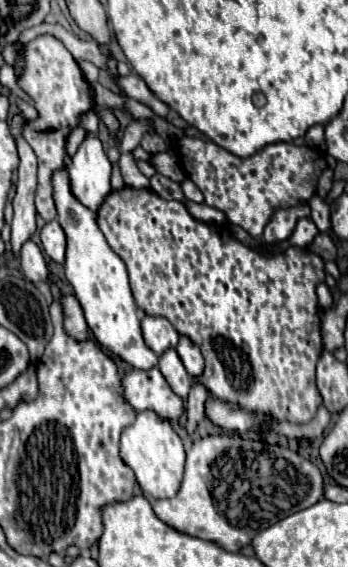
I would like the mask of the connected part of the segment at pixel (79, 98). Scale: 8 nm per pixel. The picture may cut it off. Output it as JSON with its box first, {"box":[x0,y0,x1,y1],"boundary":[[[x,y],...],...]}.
{"box":[17,35,93,221],"boundary":[[[41,35],[25,45],[23,57],[25,57],[25,71],[17,79],[17,85],[33,97],[35,107],[39,111],[39,119],[25,121],[23,137],[33,147],[39,159],[39,183],[37,183],[37,193],[35,193],[35,207],[37,207],[37,213],[45,221],[51,221],[57,217],[51,173],[63,167],[65,157],[67,157],[67,151],[65,151],[67,135],[71,133],[73,127],[77,127],[81,113],[87,113],[93,107],[93,95],[77,61],[59,39],[51,35]]]}

